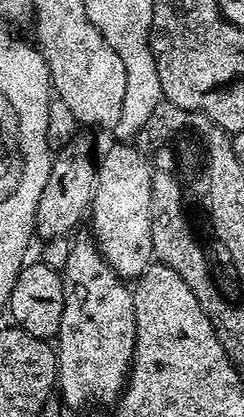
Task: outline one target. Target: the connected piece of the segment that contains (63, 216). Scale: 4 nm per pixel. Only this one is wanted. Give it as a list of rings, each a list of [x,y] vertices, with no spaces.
[[[77,134],[73,139],[56,149],[53,156],[53,165],[47,174],[47,186],[43,186],[43,190],[39,194],[39,206],[37,207],[37,223],[35,232],[42,241],[51,238],[59,238],[60,236],[68,237],[69,231],[80,222],[86,219],[87,213],[90,211],[93,202],[93,187],[97,184],[97,164],[95,156],[93,160],[93,144],[87,137]]]

